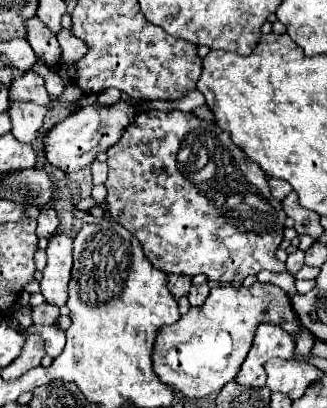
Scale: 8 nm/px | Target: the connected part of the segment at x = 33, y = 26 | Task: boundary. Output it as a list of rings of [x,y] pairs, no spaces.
[[[37,16],[25,20],[25,28],[27,28],[25,40],[31,44],[35,54],[41,60],[45,60],[47,64],[59,64],[61,48],[59,48],[55,34],[49,32],[49,28],[45,28],[45,24],[41,24],[41,20],[37,20]]]

